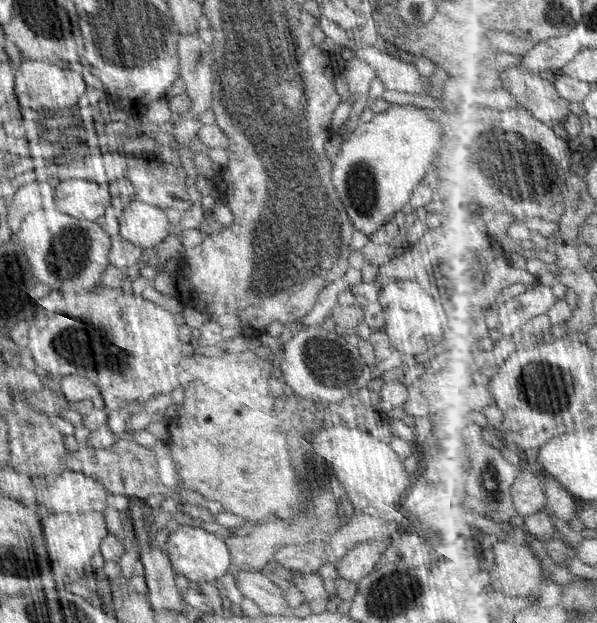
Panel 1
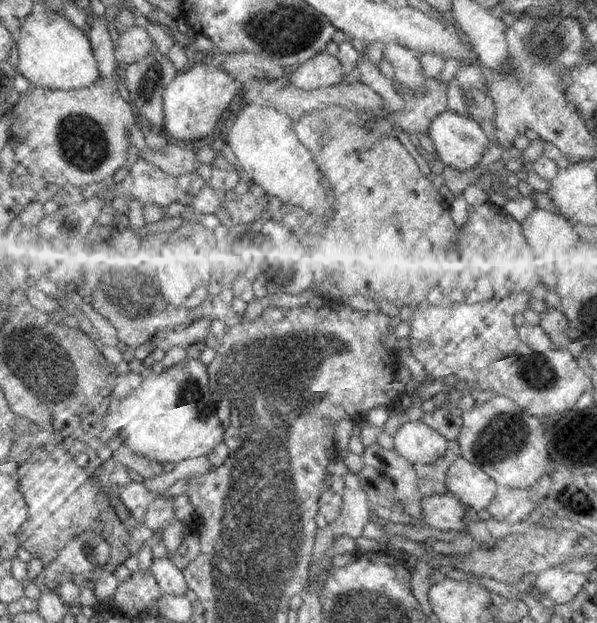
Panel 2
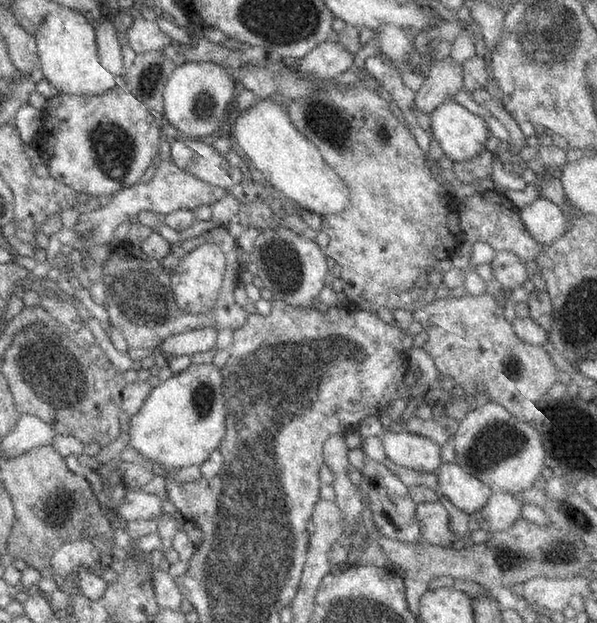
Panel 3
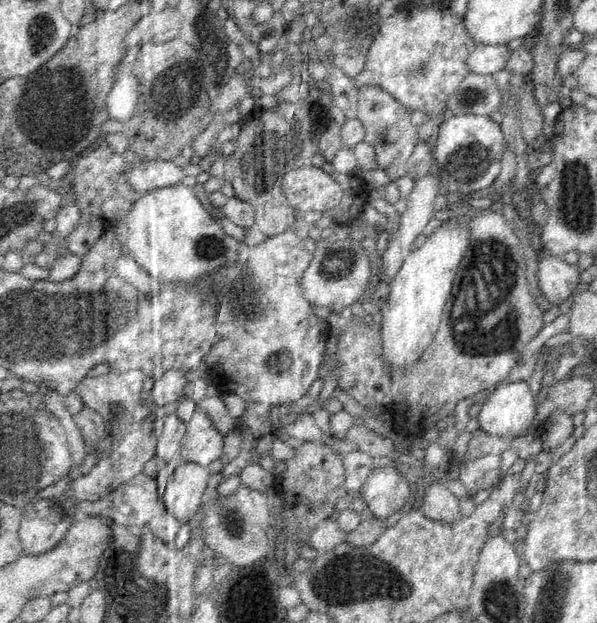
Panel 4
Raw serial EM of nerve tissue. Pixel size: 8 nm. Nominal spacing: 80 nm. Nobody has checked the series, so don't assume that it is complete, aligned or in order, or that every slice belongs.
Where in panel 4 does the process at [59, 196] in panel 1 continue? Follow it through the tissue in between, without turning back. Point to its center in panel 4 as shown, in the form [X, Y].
[182, 494]

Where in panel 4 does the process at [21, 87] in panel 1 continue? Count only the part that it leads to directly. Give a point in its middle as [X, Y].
[44, 523]

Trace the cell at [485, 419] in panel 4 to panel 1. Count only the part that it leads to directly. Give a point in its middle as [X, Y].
[200, 555]

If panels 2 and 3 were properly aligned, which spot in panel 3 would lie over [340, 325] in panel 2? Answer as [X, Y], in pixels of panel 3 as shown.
[351, 331]

